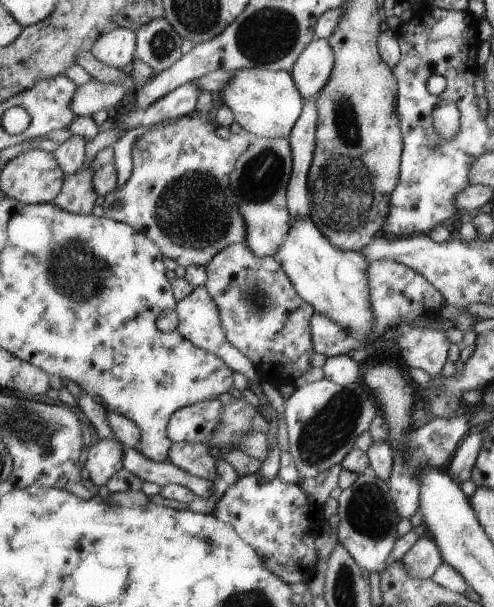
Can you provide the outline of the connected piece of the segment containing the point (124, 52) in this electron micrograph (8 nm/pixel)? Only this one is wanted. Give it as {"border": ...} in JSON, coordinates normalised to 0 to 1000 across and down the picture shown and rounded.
{"border":[[[237,46],[213,56],[190,74],[190,92],[229,110],[265,114],[277,99],[279,54],[261,46]]]}

